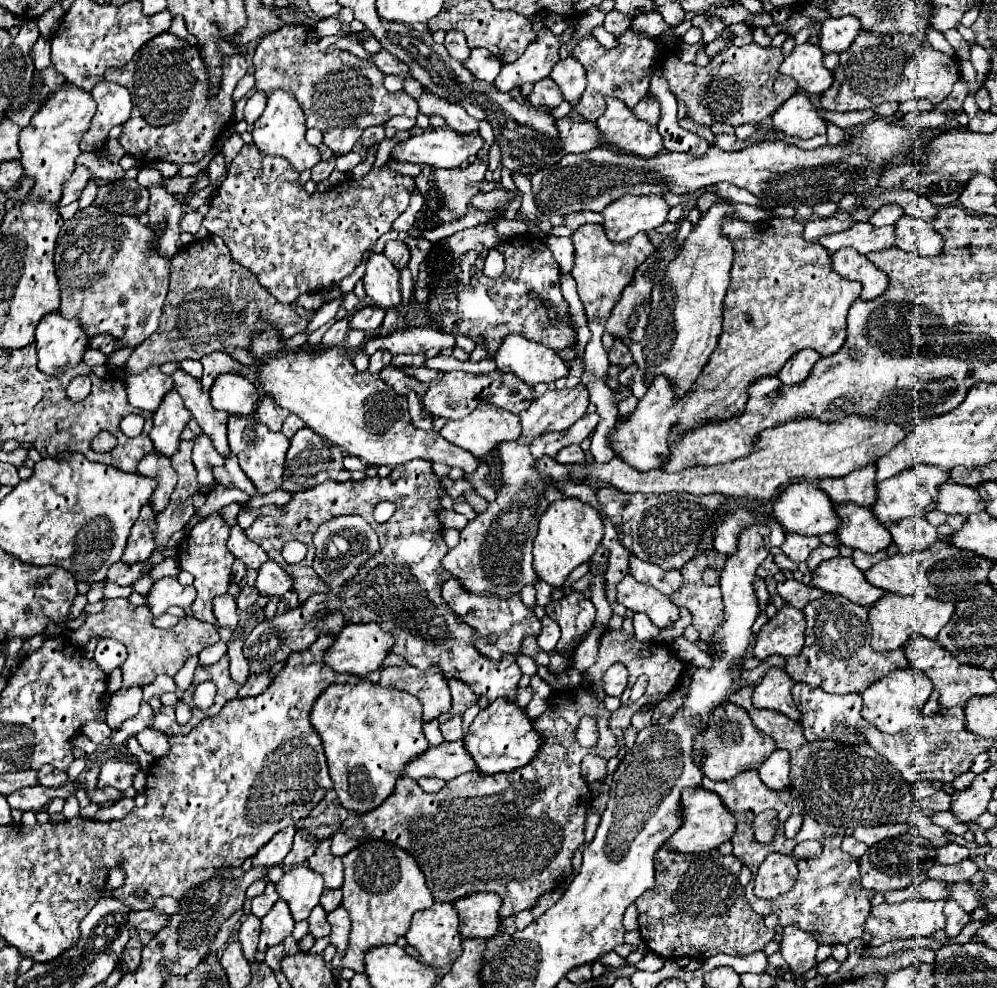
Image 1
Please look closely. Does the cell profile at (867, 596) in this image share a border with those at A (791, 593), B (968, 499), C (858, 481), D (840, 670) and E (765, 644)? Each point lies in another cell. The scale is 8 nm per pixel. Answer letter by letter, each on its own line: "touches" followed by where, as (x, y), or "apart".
A: touches (817, 587)
B: apart
C: apart
D: touches (847, 598)
E: apart

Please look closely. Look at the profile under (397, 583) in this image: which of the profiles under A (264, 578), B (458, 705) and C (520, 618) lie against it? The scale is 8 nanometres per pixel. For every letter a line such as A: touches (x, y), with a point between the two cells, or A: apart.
A: touches (282, 570)
B: touches (470, 689)
C: touches (470, 626)

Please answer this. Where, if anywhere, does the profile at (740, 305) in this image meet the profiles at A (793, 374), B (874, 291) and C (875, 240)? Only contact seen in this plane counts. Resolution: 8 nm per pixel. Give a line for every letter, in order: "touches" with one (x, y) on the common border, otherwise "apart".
A: touches (796, 352)
B: touches (844, 277)
C: touches (824, 247)

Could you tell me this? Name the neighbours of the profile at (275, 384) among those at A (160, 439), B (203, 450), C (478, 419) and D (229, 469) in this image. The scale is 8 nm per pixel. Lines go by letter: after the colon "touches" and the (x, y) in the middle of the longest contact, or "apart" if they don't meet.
A: apart
B: apart
C: touches (458, 446)
D: apart

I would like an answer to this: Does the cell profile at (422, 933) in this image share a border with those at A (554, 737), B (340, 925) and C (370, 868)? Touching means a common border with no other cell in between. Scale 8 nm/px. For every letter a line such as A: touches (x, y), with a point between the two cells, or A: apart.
A: touches (442, 901)
B: apart
C: touches (414, 913)

